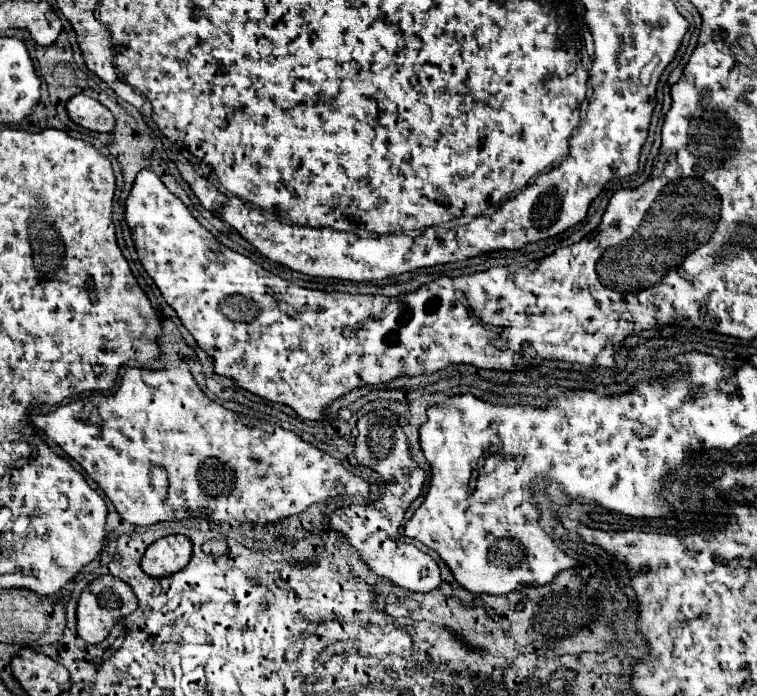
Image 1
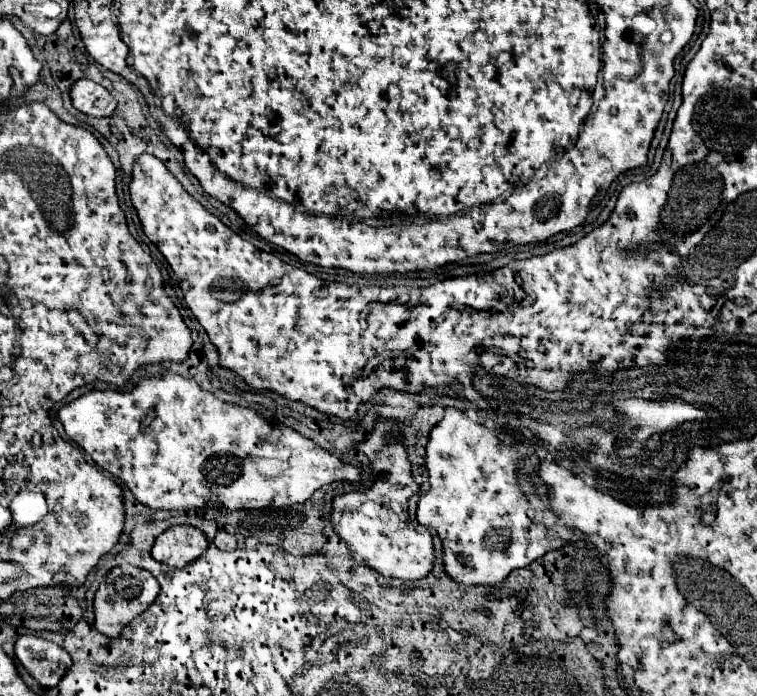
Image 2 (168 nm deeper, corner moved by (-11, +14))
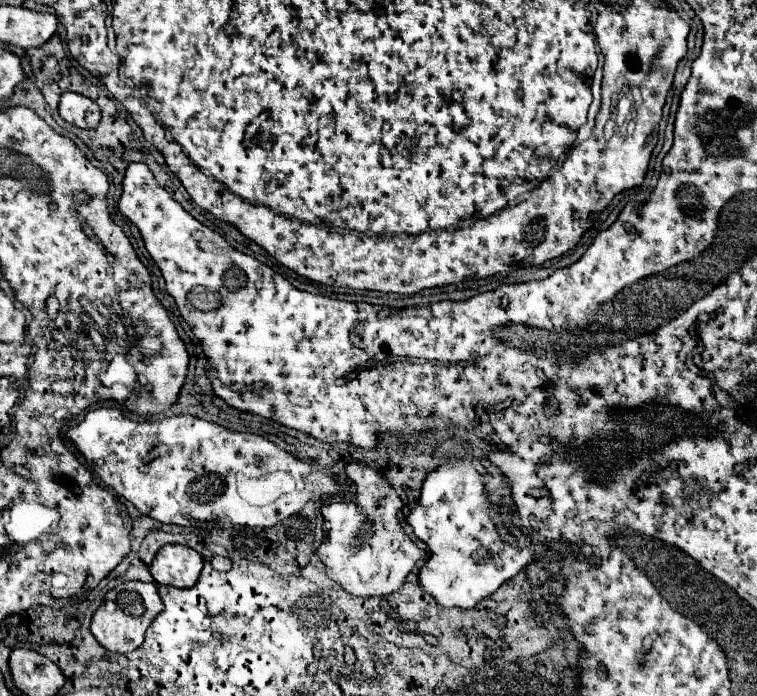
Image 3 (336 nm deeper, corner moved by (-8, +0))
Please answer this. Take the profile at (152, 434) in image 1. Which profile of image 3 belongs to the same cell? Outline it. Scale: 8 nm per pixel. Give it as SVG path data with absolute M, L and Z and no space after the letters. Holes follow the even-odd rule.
M101 406L89 410L83 422L69 428L67 438L77 446L87 464L93 466L105 486L133 502L141 514L165 524L191 526L191 520L229 518L229 522L237 526L269 528L297 514L310 500L317 501L341 492L341 486L333 478L313 470L307 462L281 450L267 438L251 432L233 432L189 414L155 418L149 424L139 424L125 418L117 408ZM241 474L245 474L245 488L239 486Z

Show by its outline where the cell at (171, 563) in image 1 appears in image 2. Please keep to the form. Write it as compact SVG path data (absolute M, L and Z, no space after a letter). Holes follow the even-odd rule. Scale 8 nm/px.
M174 526L164 530L154 546L152 556L172 568L182 568L200 558L208 548L206 536L194 526Z

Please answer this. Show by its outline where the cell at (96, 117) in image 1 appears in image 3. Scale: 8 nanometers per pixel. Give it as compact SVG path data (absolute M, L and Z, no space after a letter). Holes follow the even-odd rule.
M65 92L59 102L59 114L63 120L77 128L97 128L101 122L99 106L83 94Z

